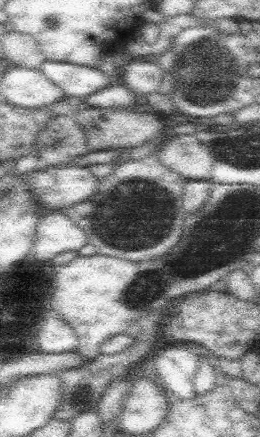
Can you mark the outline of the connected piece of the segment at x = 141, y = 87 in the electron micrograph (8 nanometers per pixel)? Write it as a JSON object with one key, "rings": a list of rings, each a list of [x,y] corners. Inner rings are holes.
{"rings":[[[136,58],[126,64],[121,71],[121,82],[140,98],[159,91],[163,77],[159,62],[143,61]]]}

